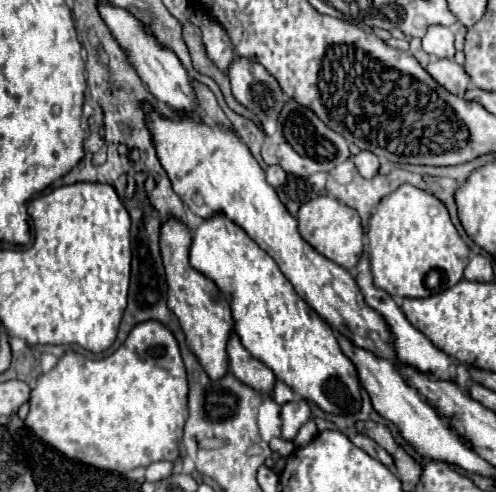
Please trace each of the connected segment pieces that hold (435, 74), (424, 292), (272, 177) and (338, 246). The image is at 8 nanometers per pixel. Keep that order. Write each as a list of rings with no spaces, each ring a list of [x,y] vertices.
[[[436,60],[428,64],[428,74],[442,86],[446,88],[450,94],[456,96],[464,96],[464,92],[470,86],[470,76],[466,74],[466,70],[456,64],[454,60]]]
[[[402,184],[398,190],[394,190],[392,194],[380,200],[378,210],[370,218],[368,238],[370,238],[370,266],[372,266],[374,286],[390,292],[390,296],[426,298],[444,292],[446,288],[452,288],[462,280],[462,272],[470,256],[470,248],[466,246],[466,242],[460,238],[454,224],[450,222],[446,206],[436,196],[412,184]]]
[[[268,166],[266,178],[268,178],[268,184],[270,184],[270,186],[278,188],[278,186],[282,186],[282,184],[286,182],[286,172],[284,172],[280,166]]]
[[[318,196],[318,198],[312,198],[306,204],[302,204],[300,212],[298,212],[298,230],[310,246],[314,246],[320,254],[324,254],[326,258],[330,258],[332,262],[336,262],[338,266],[342,266],[346,270],[352,270],[362,256],[364,232],[362,232],[360,216],[354,208],[342,204],[336,198]]]

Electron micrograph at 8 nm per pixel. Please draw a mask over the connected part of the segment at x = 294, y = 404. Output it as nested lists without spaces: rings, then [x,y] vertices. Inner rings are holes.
[[[296,398],[296,400],[286,402],[282,406],[280,418],[282,418],[282,434],[280,434],[280,438],[282,440],[294,440],[298,430],[310,420],[310,408],[302,398]]]

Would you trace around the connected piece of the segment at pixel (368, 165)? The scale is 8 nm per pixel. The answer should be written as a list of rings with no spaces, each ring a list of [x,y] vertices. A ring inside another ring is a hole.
[[[360,152],[354,156],[354,164],[358,168],[358,172],[364,178],[372,178],[378,174],[378,156],[374,156],[372,152]]]

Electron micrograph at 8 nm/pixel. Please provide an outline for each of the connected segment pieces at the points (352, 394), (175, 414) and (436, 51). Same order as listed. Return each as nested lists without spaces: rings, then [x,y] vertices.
[[[222,214],[210,216],[196,232],[190,246],[190,264],[216,282],[224,298],[232,308],[234,332],[240,336],[242,346],[262,364],[266,364],[278,380],[292,388],[304,400],[314,402],[326,414],[348,414],[354,416],[362,408],[362,388],[358,380],[356,366],[342,354],[336,332],[328,326],[326,320],[318,316],[292,288],[286,276],[280,272],[278,264],[254,242],[250,236],[238,228],[234,222],[226,220]]]
[[[148,320],[136,324],[124,344],[102,360],[88,360],[68,350],[50,372],[38,376],[30,394],[30,412],[24,422],[36,436],[68,458],[124,474],[126,470],[162,460],[174,462],[178,458],[182,428],[188,418],[188,391],[186,370],[174,334],[164,324]]]
[[[430,26],[422,38],[422,48],[438,58],[454,58],[454,32],[446,26]]]

